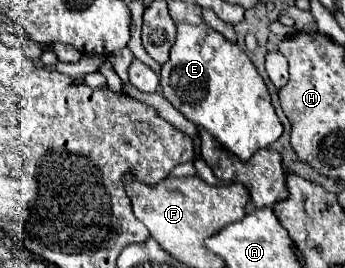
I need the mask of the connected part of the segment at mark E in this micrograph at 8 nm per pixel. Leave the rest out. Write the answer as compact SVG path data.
M177 24L171 58L161 70L161 92L185 118L207 128L241 160L249 160L259 148L269 148L283 134L269 90L253 62L237 44L207 24Z

